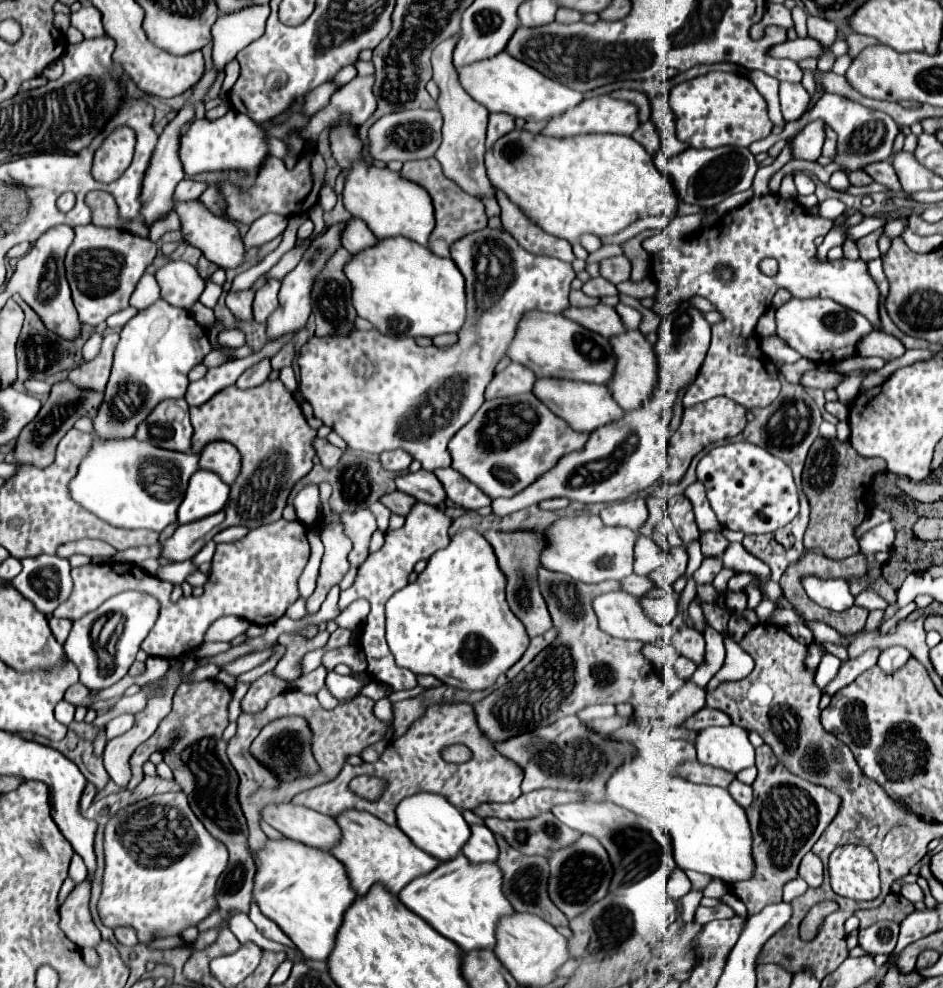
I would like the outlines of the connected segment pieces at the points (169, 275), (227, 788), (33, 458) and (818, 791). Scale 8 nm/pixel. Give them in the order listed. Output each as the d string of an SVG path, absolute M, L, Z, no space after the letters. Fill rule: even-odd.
M167 261L155 273L161 287L161 299L175 307L191 307L205 289L205 281L187 261Z
M207 679L201 683L181 683L173 695L173 711L161 721L155 735L141 743L131 755L129 765L133 775L127 789L135 789L139 785L141 767L147 761L147 757L155 751L163 751L177 783L189 797L193 813L199 817L205 829L229 849L229 865L217 881L219 909L223 913L231 909L247 913L247 907L253 897L253 877L257 867L247 845L247 821L237 799L239 777L227 757L227 741L223 741L223 729L229 725L229 701L231 691L217 679Z
M59 381L53 385L47 403L41 407L39 415L21 431L17 445L15 445L15 457L17 463L29 463L35 467L47 467L55 459L55 447L61 441L61 437L73 427L73 423L79 417L95 419L99 413L99 407L103 403L103 391L93 389L81 389L73 385L71 381Z
M767 743L757 747L757 769L759 775L753 783L755 799L747 809L757 871L755 879L731 885L735 895L745 903L749 915L759 913L765 905L779 903L783 899L785 883L797 877L803 855L811 851L813 843L821 837L839 809L839 797L831 789L815 785L787 771L787 767L775 757L773 749Z

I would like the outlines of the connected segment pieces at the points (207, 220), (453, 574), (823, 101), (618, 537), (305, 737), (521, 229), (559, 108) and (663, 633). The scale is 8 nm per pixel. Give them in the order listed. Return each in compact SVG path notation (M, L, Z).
M199 201L179 203L177 205L177 213L179 213L179 219L181 219L183 237L193 247L197 247L211 263L219 265L221 269L237 269L237 267L247 263L247 249L245 249L243 237L241 237L241 233L239 233L235 223L231 223L225 217L217 217L217 215L209 213Z
M461 529L451 537L447 549L437 551L415 583L399 589L385 605L387 643L399 667L417 675L435 675L447 685L479 691L495 683L529 647L529 635L505 601L505 579L489 541L475 529Z
M825 93L807 111L807 115L803 115L803 119L823 119L837 133L837 155L833 163L837 163L841 169L847 169L847 171L857 171L871 163L887 161L891 155L893 141L899 133L897 123L887 113L867 109L855 101L849 101L841 95L831 95L831 93Z
M597 515L563 517L545 529L551 547L543 553L543 565L549 571L571 575L583 583L601 583L607 579L625 579L633 573L633 531L625 527L607 527Z
M281 717L267 723L261 729L261 733L251 743L251 757L257 759L263 767L267 767L273 775L277 775L277 779L285 783L297 777L313 777L321 769L313 757L311 741L313 741L313 731L303 717Z
M495 189L495 197L501 205L503 227L507 227L507 231L511 231L515 239L519 239L521 247L525 247L527 251L535 255L549 255L549 257L557 257L567 263L573 263L577 259L571 251L571 243L555 235L547 235L539 225L527 219L527 215L501 189Z
M505 51L495 55L495 59L487 59L487 63L473 63L471 67L463 67L463 71L457 69L457 73L459 73L459 81L463 89L477 103L487 107L487 111L507 113L511 117L521 117L525 121L533 119L533 121L549 123L557 119L559 115L567 113L569 109L577 107L585 99L581 91L569 89L561 83L547 79L533 67L527 67L525 63L519 63L517 59L511 59L511 55L507 55Z
M625 591L603 593L593 599L593 609L599 619L599 627L619 639L639 639L643 643L655 643L657 639L671 641L677 631L673 627L661 627L645 617L637 597Z

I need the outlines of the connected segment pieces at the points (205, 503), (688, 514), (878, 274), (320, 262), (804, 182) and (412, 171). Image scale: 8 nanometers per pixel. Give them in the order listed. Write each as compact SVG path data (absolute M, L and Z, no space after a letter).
M199 469L189 479L185 499L179 507L179 523L191 523L209 517L225 507L229 499L229 487L213 471Z
M677 495L677 497L671 497L667 501L667 515L671 517L683 543L691 543L701 535L701 531L697 529L695 517L693 517L691 501L685 495Z
M881 258L869 261L868 269L869 274L875 279L875 283L877 283L877 287L879 287L881 295L883 295L883 299L885 299L885 295L889 293L889 282L885 276Z
M339 221L339 223L333 223L325 229L323 235L315 237L311 241L311 245L305 249L299 265L285 275L285 279L281 281L281 291L279 291L279 311L275 311L275 315L271 315L271 323L267 323L267 335L269 339L275 339L283 333L291 333L291 331L299 331L305 327L307 323L307 317L311 315L311 289L317 281L317 275L321 275L321 271L325 269L327 261L333 257L333 253L341 247L341 235L347 227L347 221Z
M795 173L795 185L797 185L799 195L809 195L815 191L815 183L805 173Z
M435 157L429 159L419 159L419 161L407 161L403 163L401 175L417 185L421 185L433 199L433 207L435 207L435 229L431 233L429 239L429 249L439 255L439 257L449 257L449 247L451 243L455 243L457 239L461 239L463 235L469 235L471 231L479 231L487 225L487 215L485 215L485 207L479 199L475 199L473 195L465 193L455 181L447 179L443 175L443 169L439 165L439 161Z

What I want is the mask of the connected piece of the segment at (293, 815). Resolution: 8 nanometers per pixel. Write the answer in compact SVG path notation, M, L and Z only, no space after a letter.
M283 803L265 807L263 819L285 837L315 849L331 851L341 841L341 829L333 817L301 805Z

